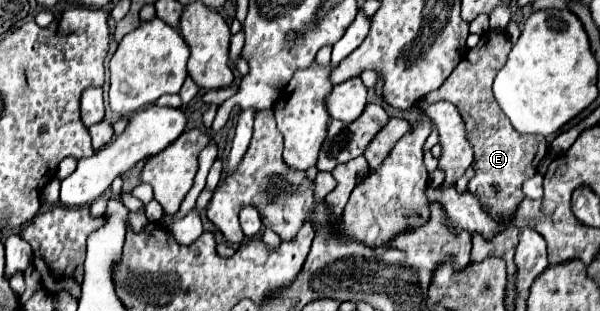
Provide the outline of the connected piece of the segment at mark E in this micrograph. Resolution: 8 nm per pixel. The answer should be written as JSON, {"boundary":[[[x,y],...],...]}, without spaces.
{"boundary":[[[498,30],[484,32],[478,46],[464,54],[464,58],[454,68],[454,72],[448,76],[448,80],[438,90],[430,92],[422,102],[418,102],[418,106],[424,112],[424,108],[430,102],[450,100],[452,104],[456,104],[458,112],[462,114],[466,130],[468,130],[468,138],[470,138],[470,144],[474,148],[474,156],[476,156],[474,158],[476,176],[470,180],[468,192],[476,194],[480,198],[484,210],[496,220],[498,226],[504,228],[492,240],[474,236],[470,262],[482,262],[486,256],[498,256],[506,262],[508,276],[514,276],[514,272],[516,272],[514,250],[518,244],[520,230],[516,226],[512,226],[510,222],[512,222],[512,216],[514,216],[518,204],[524,200],[522,182],[536,174],[540,160],[548,154],[548,142],[544,136],[518,134],[510,126],[510,120],[500,110],[500,106],[492,94],[492,82],[494,82],[498,70],[506,64],[510,50],[512,50],[512,42],[508,40],[508,36],[504,32],[498,32]]]}

